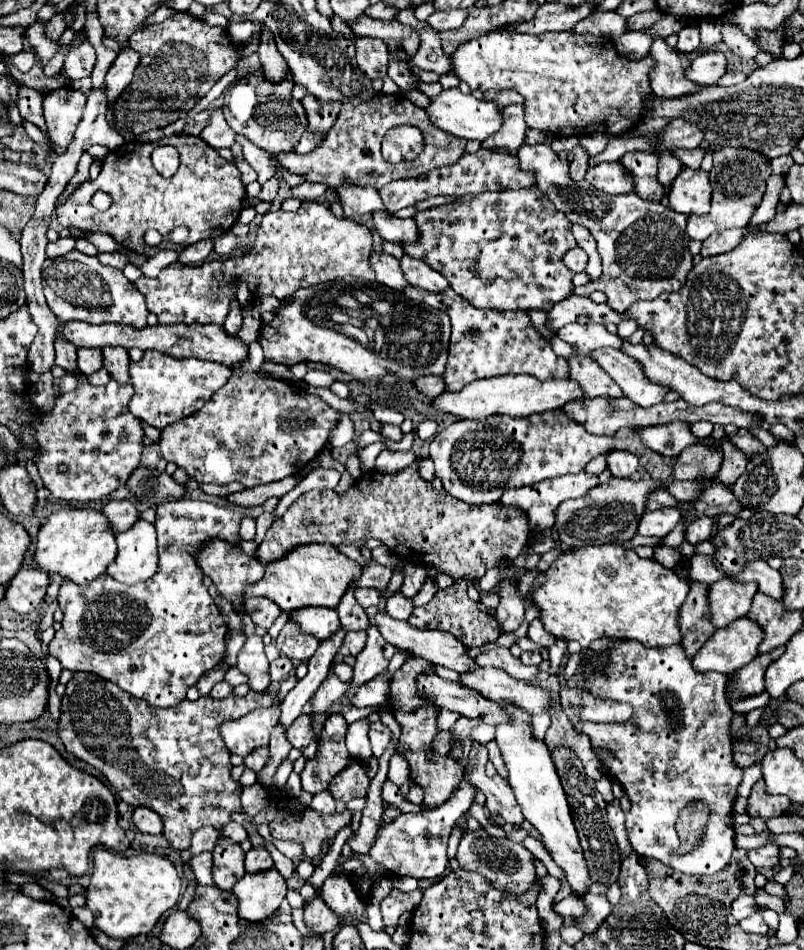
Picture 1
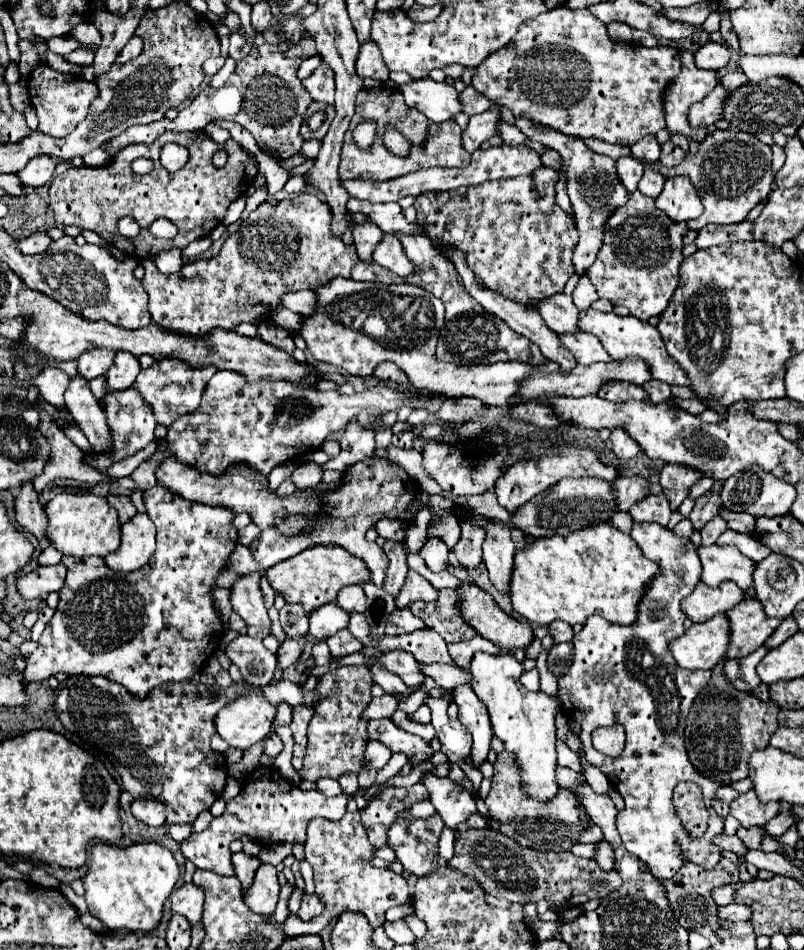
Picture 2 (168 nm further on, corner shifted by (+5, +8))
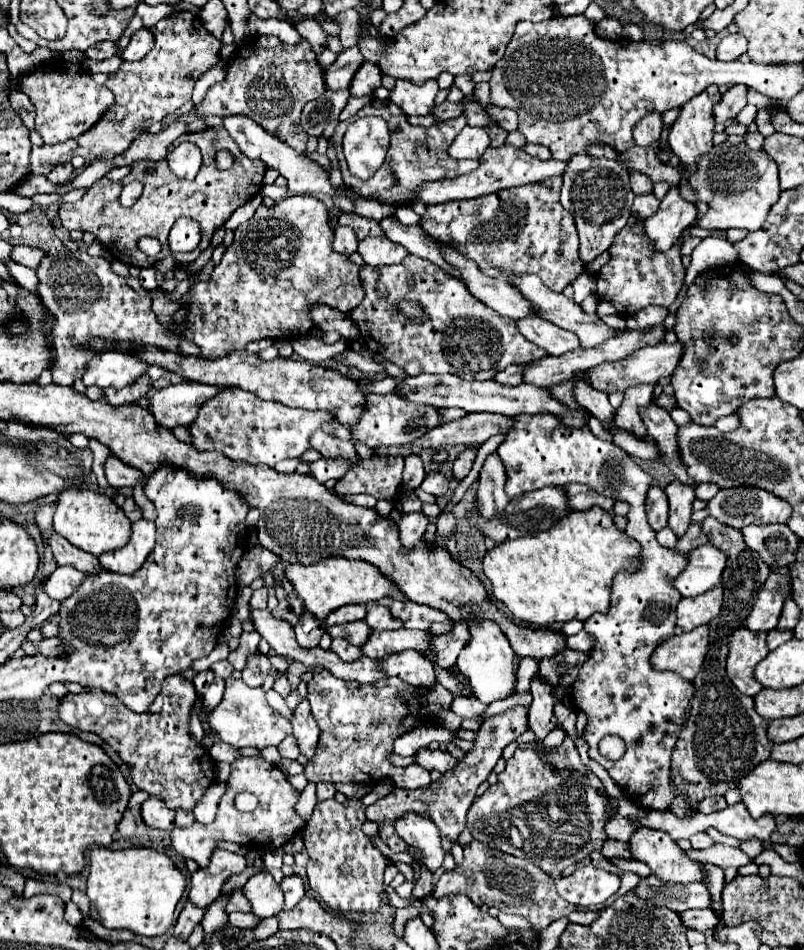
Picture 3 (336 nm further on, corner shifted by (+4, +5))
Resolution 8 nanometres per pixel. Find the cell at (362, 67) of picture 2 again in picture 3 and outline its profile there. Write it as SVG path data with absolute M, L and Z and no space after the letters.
M365 62L365 66L357 70L349 90L351 90L351 96L367 96L367 94L373 94L379 86L381 86L381 70L375 64Z

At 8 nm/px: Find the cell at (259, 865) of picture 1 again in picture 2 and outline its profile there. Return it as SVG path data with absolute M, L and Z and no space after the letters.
M240 851L240 853L232 855L232 865L236 869L236 877L242 883L242 889L248 889L252 879L254 879L254 873L262 865L262 861L260 861L260 857L254 857L254 855Z

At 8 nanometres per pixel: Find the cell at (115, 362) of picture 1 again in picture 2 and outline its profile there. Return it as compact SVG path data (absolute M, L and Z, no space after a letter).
M116 351L116 359L114 359L114 363L112 363L112 367L108 369L108 375L106 375L108 389L122 391L122 389L132 387L140 369L142 367L140 367L136 357L128 355L128 351Z

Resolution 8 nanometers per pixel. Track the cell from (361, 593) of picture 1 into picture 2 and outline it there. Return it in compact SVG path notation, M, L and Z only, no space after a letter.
M344 587L344 591L340 591L336 601L340 603L340 607L344 611L358 611L358 613L362 613L364 607L366 607L366 595L364 595L362 587Z

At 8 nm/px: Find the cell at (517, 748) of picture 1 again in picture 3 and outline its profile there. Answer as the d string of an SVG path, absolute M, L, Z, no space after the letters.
M469 606L461 608L461 618L469 624L471 642L467 642L467 646L461 650L461 654L457 658L459 672L469 678L475 696L485 704L491 704L495 700L503 700L503 698L511 696L513 690L517 688L519 658L517 658L517 654L513 654L509 640L505 638L505 634L493 620L477 622L475 612Z

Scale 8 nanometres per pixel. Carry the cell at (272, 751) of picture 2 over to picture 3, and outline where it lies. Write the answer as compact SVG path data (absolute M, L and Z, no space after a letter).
M287 736L287 738L285 738L277 748L279 748L281 756L283 756L283 758L289 758L289 760L297 760L297 756L301 754L295 736Z

